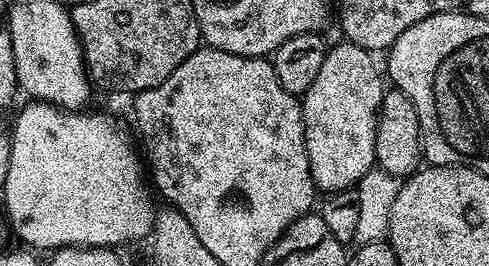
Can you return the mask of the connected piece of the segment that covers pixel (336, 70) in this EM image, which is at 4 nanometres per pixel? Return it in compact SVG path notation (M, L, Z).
M340 42L328 49L323 58L323 66L315 82L300 97L303 126L305 127L305 149L309 163L309 177L322 193L332 194L356 189L357 183L375 167L375 134L377 133L377 113L385 96L386 85L381 85L383 72L377 69L374 53L357 44Z

